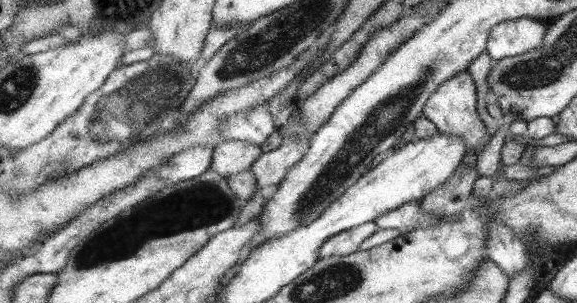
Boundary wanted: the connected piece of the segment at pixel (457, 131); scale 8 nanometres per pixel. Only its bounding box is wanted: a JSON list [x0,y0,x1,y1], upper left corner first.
[422,72,492,155]

